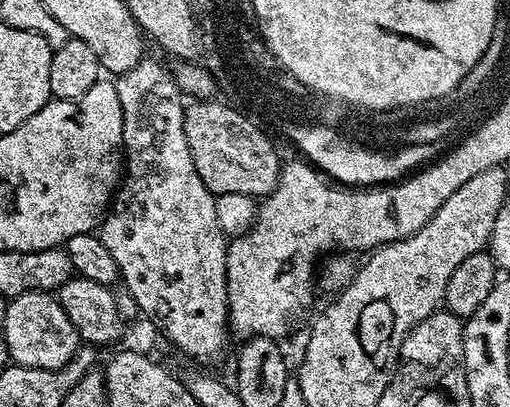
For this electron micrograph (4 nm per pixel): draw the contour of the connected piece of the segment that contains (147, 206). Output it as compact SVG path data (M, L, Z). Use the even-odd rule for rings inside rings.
M145 58L134 66L134 70L119 73L114 80L118 90L118 102L122 102L122 118L124 119L124 150L123 159L126 161L126 171L117 187L115 197L98 229L102 246L110 250L110 258L114 258L119 279L124 280L123 287L134 298L139 311L145 317L153 320L159 328L159 333L165 341L167 339L176 348L188 350L192 354L204 354L211 348L220 348L230 340L228 326L228 279L226 278L226 258L228 257L229 241L225 232L220 228L218 215L215 214L216 196L198 178L198 170L194 170L194 158L190 158L190 146L186 146L186 130L184 129L185 97L176 84L171 71L168 72L156 60Z

